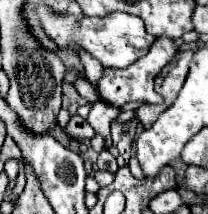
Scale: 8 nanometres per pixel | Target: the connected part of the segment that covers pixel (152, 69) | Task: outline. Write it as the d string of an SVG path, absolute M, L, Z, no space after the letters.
M156 37L156 41L152 43L148 55L144 55L142 59L138 59L136 63L132 63L126 69L104 69L100 81L98 81L98 89L100 95L110 101L114 107L122 107L126 103L134 103L134 101L148 101L148 103L158 103L160 97L154 91L154 77L162 71L164 65L168 65L168 61L172 59L172 55L176 55L178 47L170 37Z

